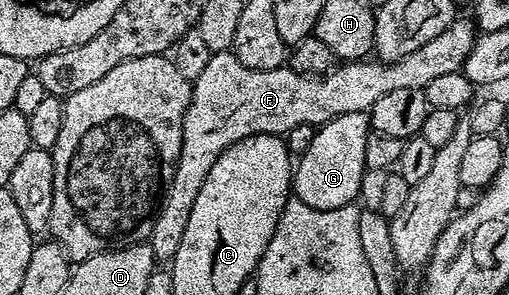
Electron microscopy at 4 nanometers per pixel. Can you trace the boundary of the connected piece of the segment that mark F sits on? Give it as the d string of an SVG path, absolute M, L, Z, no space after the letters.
M456 17L444 29L444 33L440 33L436 37L432 37L432 41L424 41L424 45L420 45L420 49L415 49L413 53L408 53L408 57L400 57L400 61L395 63L383 63L381 61L346 61L341 65L335 66L333 69L326 72L325 75L299 75L298 72L292 70L288 65L283 65L278 68L268 69L261 71L260 69L250 69L242 65L237 57L234 56L229 50L221 51L218 54L211 54L210 60L204 67L203 71L195 74L192 79L192 90L190 92L190 104L186 110L184 117L184 125L182 126L182 144L180 145L180 157L176 169L172 173L172 181L166 186L166 194L162 196L162 205L158 209L158 214L154 216L154 224L152 225L152 233L149 237L149 245L154 254L155 260L173 261L176 257L176 249L180 249L180 240L184 238L184 228L188 225L188 216L192 213L192 205L196 201L196 193L200 193L200 185L204 185L204 177L208 177L208 169L212 169L212 165L216 165L216 161L220 157L220 153L224 153L224 149L228 149L232 145L236 145L236 141L244 141L244 137L252 137L253 135L281 135L285 136L286 133L296 126L300 125L321 125L335 119L337 115L344 113L356 113L357 111L369 112L372 105L376 105L376 101L380 101L380 97L384 97L384 93L392 93L392 89L423 89L430 81L435 80L436 77L443 76L444 73L456 73L462 70L462 65L468 53L472 51L472 45L476 38L476 27L473 22L470 23L462 17Z

